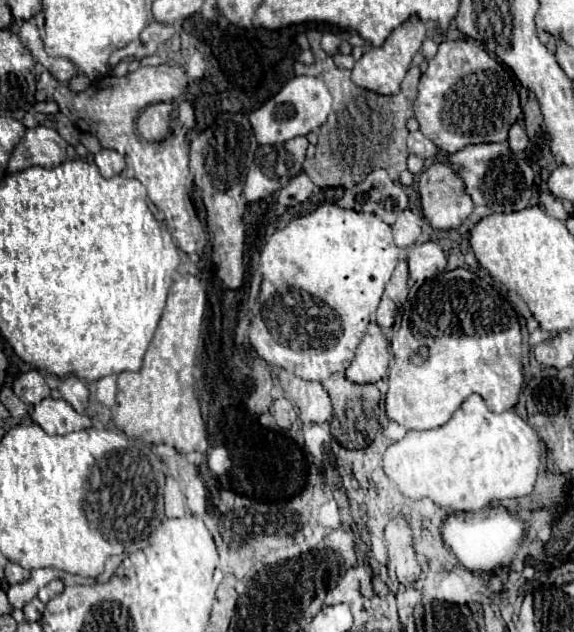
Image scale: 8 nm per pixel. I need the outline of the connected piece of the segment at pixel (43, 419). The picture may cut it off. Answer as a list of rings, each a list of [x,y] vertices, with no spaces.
[[[47,397],[31,409],[33,423],[41,425],[47,435],[65,435],[91,427],[91,419],[79,415],[65,399]]]

